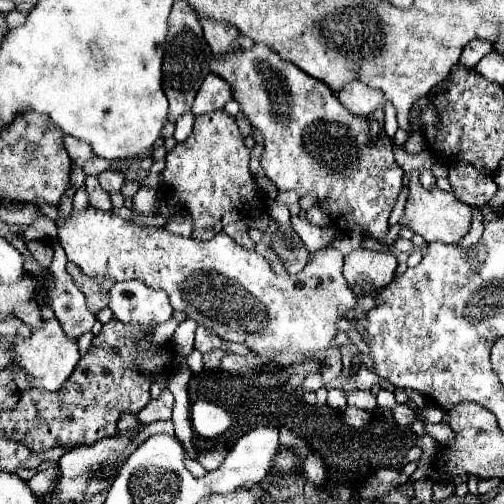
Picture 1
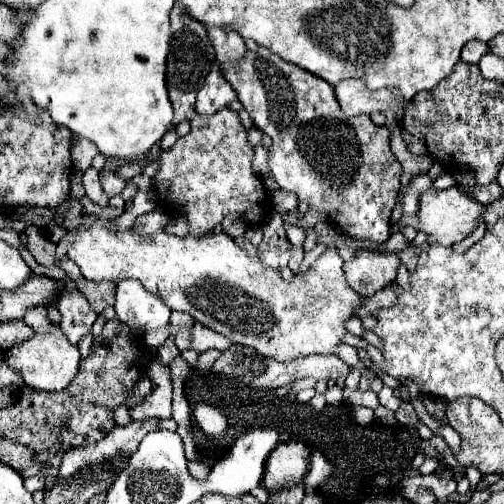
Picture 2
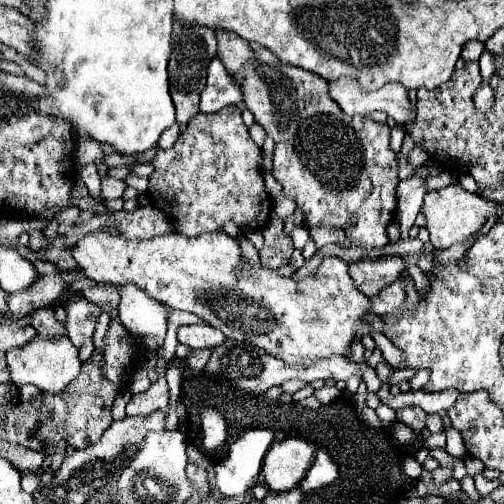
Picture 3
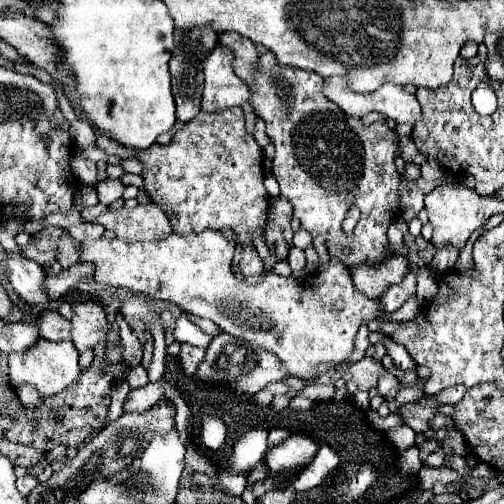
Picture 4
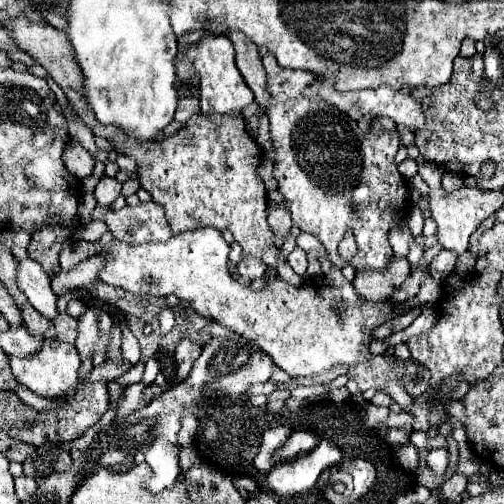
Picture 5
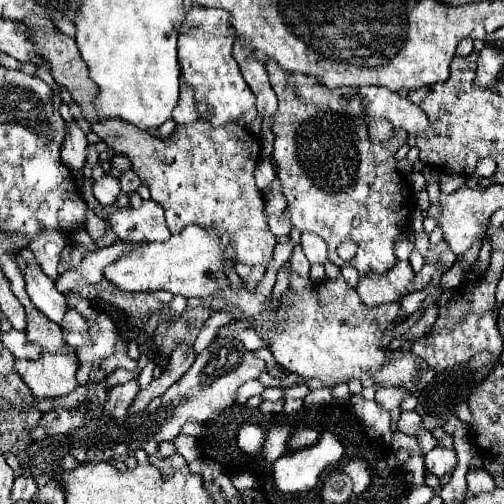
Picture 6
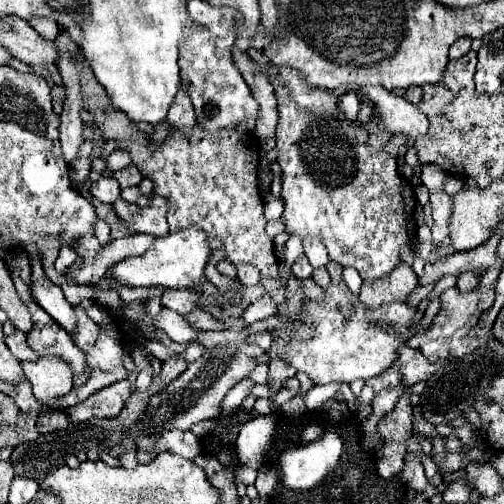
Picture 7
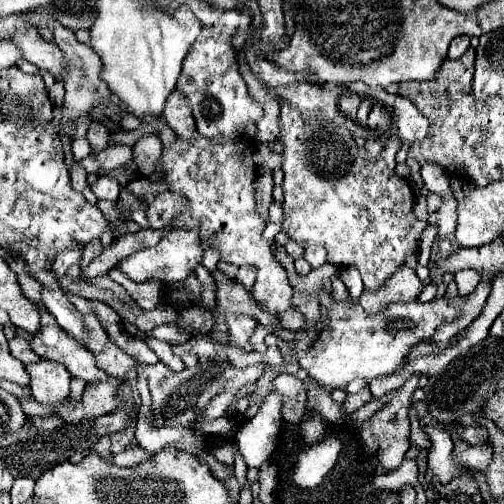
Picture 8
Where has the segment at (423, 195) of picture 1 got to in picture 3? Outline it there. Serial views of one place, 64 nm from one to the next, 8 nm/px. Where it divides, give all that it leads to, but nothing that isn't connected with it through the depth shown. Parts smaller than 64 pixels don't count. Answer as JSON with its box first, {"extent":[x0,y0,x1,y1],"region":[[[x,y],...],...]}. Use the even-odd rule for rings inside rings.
{"extent":[424,184,498,248],"region":[[[450,184],[442,190],[430,190],[424,198],[424,216],[426,216],[426,230],[430,232],[430,240],[434,248],[450,248],[452,244],[464,242],[470,234],[478,232],[486,218],[498,210],[498,204],[484,200],[480,194],[466,192],[460,184]]]}

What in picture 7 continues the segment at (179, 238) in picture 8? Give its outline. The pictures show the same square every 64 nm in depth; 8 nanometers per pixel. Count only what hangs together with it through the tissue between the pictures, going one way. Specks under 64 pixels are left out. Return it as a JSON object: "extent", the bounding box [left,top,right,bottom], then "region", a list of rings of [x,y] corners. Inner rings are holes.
{"extent":[110,226,212,292],"region":[[[188,226],[180,232],[154,240],[154,244],[144,254],[130,256],[114,264],[110,268],[110,276],[130,288],[162,286],[162,288],[172,288],[172,290],[200,292],[204,286],[204,270],[210,262],[210,256],[212,256],[212,248],[208,244],[208,234],[198,226]]]}

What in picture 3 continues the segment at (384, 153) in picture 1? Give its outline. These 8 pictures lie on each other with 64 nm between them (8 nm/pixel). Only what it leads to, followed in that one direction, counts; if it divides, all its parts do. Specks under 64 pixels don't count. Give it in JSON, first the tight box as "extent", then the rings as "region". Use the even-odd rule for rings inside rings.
{"extent":[232,48,398,248],"region":[[[268,48],[254,54],[248,64],[244,64],[240,74],[232,76],[242,88],[242,100],[246,108],[254,114],[256,122],[274,138],[274,170],[272,176],[282,184],[284,192],[292,196],[298,208],[306,214],[306,224],[342,228],[352,244],[362,248],[382,248],[388,244],[386,226],[396,212],[396,186],[398,186],[398,162],[390,148],[390,128],[388,124],[378,124],[366,116],[350,118],[340,106],[330,98],[328,82],[314,72],[280,62]]]}

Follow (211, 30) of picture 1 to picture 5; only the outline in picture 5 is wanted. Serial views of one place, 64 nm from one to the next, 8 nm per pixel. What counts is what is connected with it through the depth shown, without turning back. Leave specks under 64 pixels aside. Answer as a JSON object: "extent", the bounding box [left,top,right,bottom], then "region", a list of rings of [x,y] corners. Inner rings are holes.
{"extent":[226,30,270,106],"region":[[[236,30],[228,32],[226,36],[230,38],[236,50],[236,68],[240,70],[242,78],[254,92],[258,106],[270,104],[270,94],[266,92],[266,72],[262,68],[258,46],[250,38],[246,38],[242,32],[236,32]]]}

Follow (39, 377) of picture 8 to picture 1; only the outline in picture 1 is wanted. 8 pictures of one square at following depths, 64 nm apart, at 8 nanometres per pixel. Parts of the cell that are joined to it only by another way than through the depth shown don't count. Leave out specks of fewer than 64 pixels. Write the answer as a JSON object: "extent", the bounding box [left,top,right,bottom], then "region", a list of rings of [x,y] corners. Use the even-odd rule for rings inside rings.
{"extent":[14,318,80,392],"region":[[[56,318],[44,320],[42,326],[34,328],[32,336],[28,336],[28,338],[16,338],[14,352],[20,356],[20,366],[26,370],[32,384],[36,388],[50,390],[50,392],[56,392],[62,388],[64,380],[72,374],[72,370],[76,368],[76,364],[80,360],[76,340],[72,340],[64,334],[64,330]]]}

